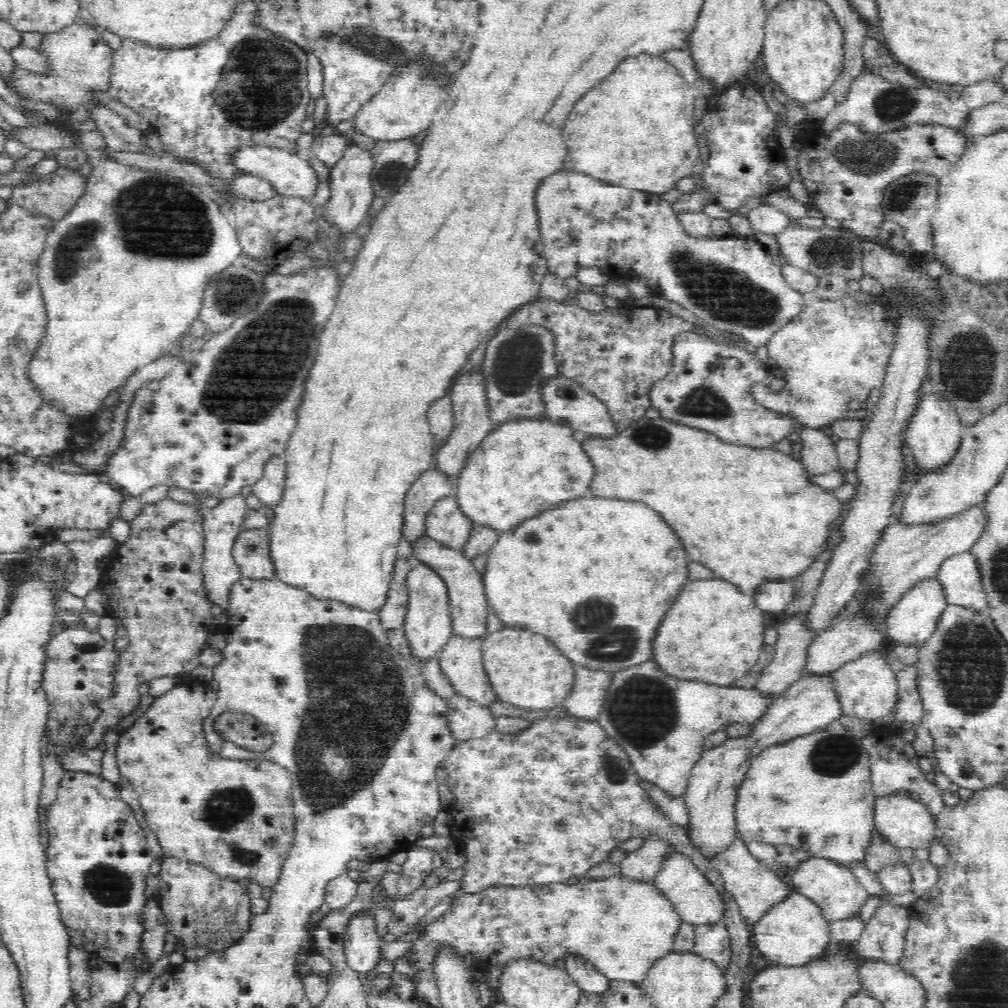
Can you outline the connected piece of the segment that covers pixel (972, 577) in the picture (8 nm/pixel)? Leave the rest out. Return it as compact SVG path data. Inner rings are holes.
M969 551L944 559L936 577L946 594L948 605L988 614L987 594L981 585L976 559Z

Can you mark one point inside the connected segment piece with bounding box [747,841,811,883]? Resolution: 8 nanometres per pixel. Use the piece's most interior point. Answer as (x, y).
(783, 859)

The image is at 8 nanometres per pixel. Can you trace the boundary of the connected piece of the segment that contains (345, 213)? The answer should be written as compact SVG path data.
M350 144L342 153L336 164L330 167L330 198L319 207L320 216L336 226L340 230L340 236L354 232L358 226L365 222L366 212L372 206L375 194L372 184L372 174L374 173L375 160L372 151L366 150L364 146Z

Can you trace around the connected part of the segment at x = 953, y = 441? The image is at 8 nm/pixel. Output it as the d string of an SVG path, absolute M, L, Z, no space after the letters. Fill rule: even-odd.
M926 389L921 395L916 414L910 418L906 428L906 446L914 460L915 467L924 475L929 475L946 467L954 458L954 454L960 448L962 437L966 427L962 424L958 415L950 408L950 405L937 395Z

